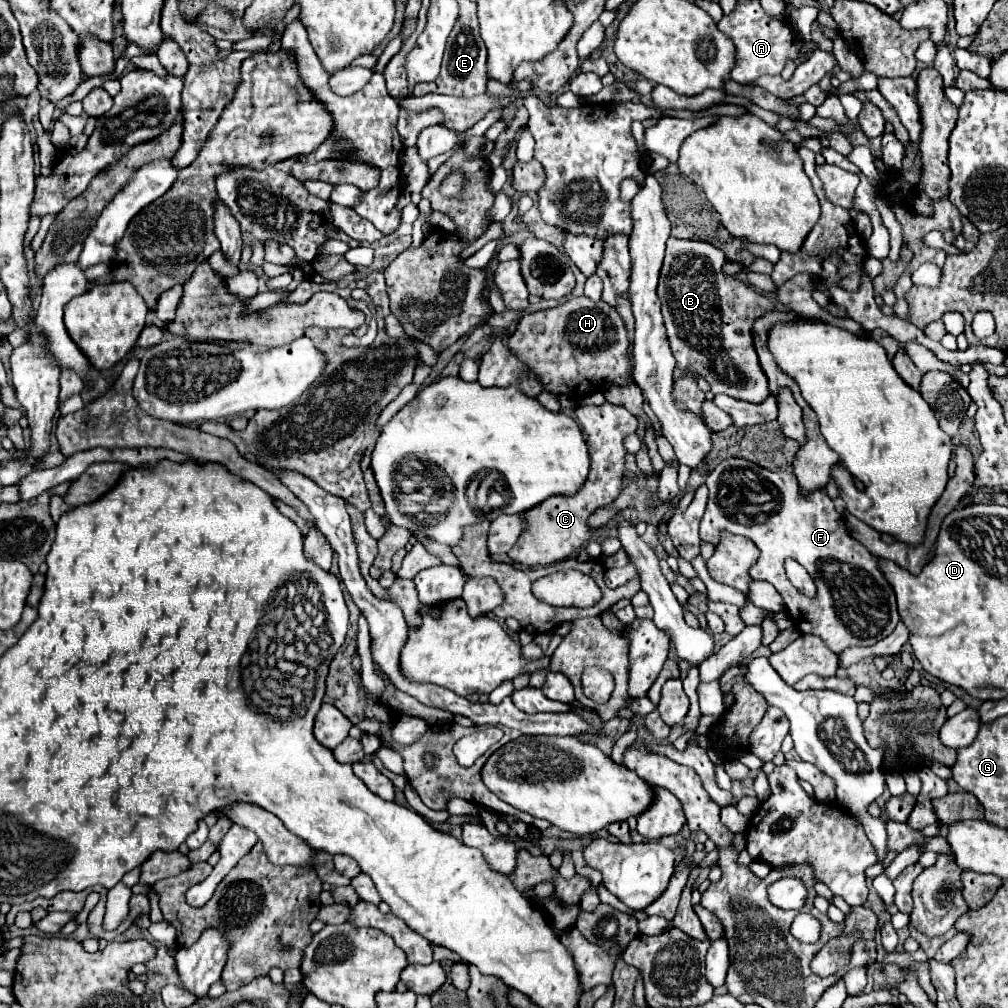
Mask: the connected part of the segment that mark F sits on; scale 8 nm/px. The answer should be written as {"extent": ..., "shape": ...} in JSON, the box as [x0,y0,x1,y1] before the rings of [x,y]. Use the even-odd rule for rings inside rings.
{"extent":[700,458,900,654],"shape":[[[744,458],[722,460],[712,472],[708,472],[706,486],[710,494],[706,512],[700,520],[700,538],[710,544],[718,544],[722,530],[730,530],[732,534],[750,538],[760,550],[760,558],[756,566],[750,568],[750,576],[754,580],[766,580],[774,584],[774,588],[784,596],[788,608],[786,612],[790,614],[792,622],[798,626],[800,632],[820,636],[828,644],[828,648],[836,654],[840,654],[850,646],[872,646],[874,642],[892,634],[892,630],[900,622],[892,586],[878,570],[876,558],[856,538],[850,536],[844,518],[834,510],[834,504],[824,490],[804,498],[798,494],[798,484],[792,472],[772,472]],[[786,558],[794,558],[808,570],[818,588],[814,598],[806,598],[792,588],[784,572]]]}

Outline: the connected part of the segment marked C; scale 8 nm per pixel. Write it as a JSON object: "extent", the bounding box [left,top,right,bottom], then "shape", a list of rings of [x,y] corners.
{"extent":[508,404,638,566],"shape":[[[602,404],[602,406],[578,406],[576,420],[586,436],[586,444],[590,450],[590,474],[574,496],[550,496],[548,500],[540,502],[538,506],[524,512],[526,526],[518,538],[518,542],[510,548],[508,556],[514,562],[528,564],[528,566],[546,566],[568,558],[574,550],[578,550],[584,542],[588,542],[596,528],[588,526],[588,518],[602,506],[612,504],[622,490],[624,478],[624,460],[626,448],[624,438],[638,428],[638,420],[624,408],[616,404]]]}

